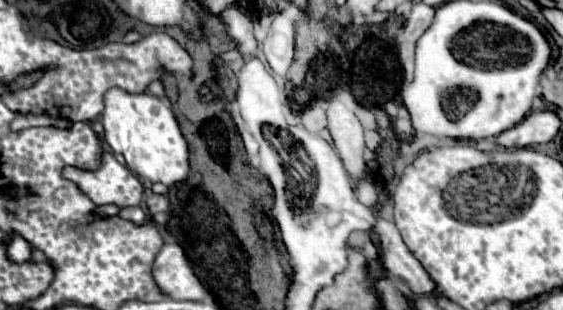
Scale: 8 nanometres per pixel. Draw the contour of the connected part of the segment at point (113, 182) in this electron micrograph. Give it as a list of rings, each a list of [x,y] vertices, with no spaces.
[[[104,151],[102,157],[100,157],[100,165],[94,169],[94,171],[86,171],[86,169],[80,169],[80,167],[64,167],[62,171],[62,177],[72,181],[86,197],[90,197],[90,201],[94,205],[116,205],[116,207],[136,207],[142,203],[142,193],[144,193],[144,187],[142,183],[138,181],[138,177],[126,167],[122,165],[114,153],[110,151]]]

